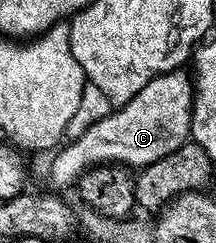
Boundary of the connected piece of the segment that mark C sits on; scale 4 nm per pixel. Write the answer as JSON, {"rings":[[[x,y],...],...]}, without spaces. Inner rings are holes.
{"rings":[[[181,69],[156,75],[128,103],[94,123],[82,137],[65,144],[50,167],[53,183],[71,188],[94,166],[119,164],[139,169],[175,155],[178,148],[189,142],[192,131],[195,86],[185,73]]]}

